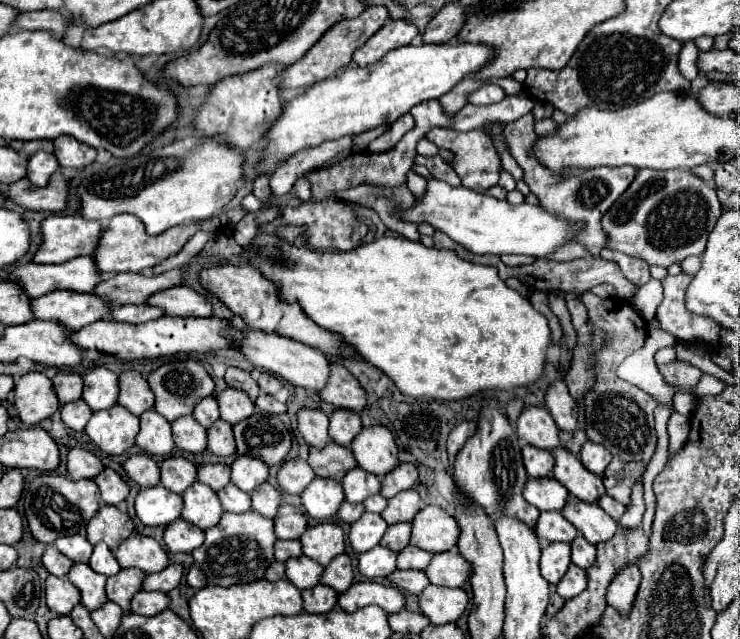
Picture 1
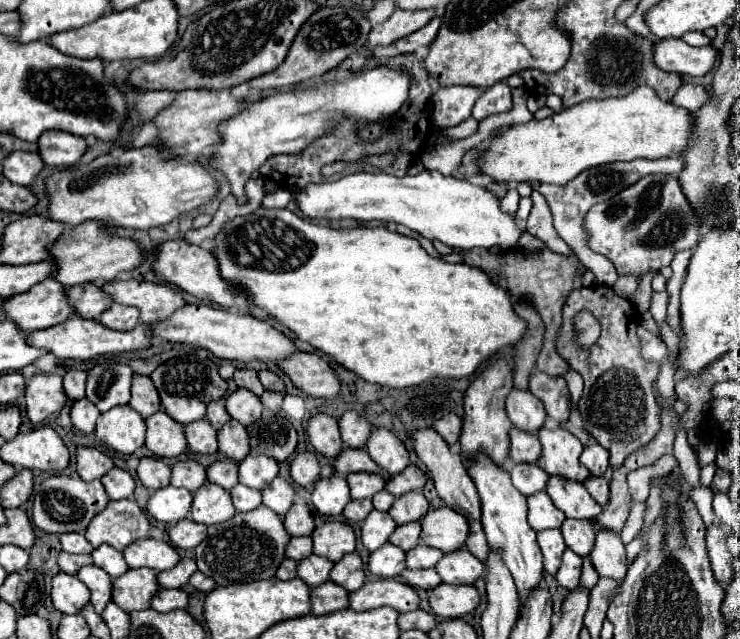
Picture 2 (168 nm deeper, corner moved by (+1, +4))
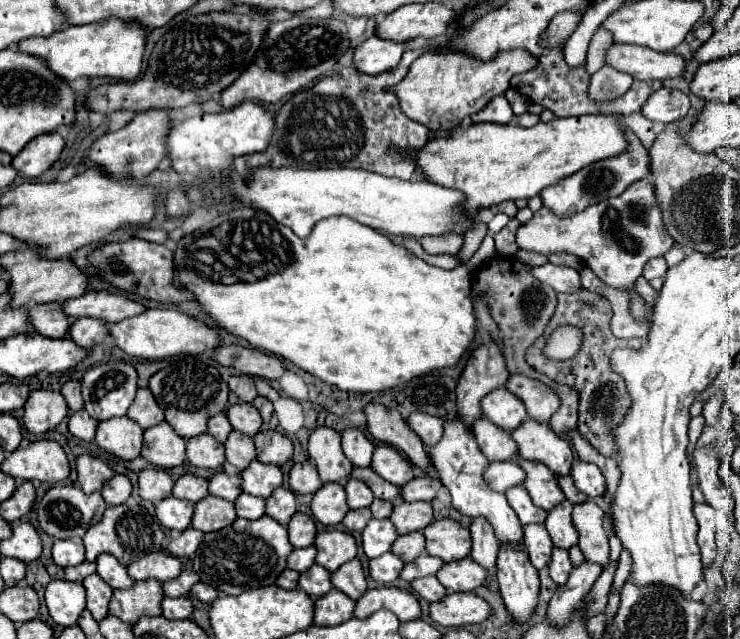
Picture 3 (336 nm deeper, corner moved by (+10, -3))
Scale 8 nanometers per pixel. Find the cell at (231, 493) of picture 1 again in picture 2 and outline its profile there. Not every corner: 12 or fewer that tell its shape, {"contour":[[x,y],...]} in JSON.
{"contour":[[237,483],[229,491],[235,511],[253,511],[261,493]]}

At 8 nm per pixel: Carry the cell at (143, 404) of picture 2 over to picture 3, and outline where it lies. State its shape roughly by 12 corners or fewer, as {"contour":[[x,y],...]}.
{"contour":[[140,388],[128,418],[144,430],[164,420],[148,388]]}

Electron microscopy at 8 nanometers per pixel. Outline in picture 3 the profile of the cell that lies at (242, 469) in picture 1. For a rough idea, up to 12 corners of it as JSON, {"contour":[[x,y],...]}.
{"contour":[[254,460],[242,470],[242,490],[272,496],[284,480],[282,468]]}

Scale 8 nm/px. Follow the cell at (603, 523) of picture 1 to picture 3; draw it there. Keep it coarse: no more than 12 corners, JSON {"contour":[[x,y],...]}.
{"contour":[[514,460],[526,472],[524,488],[536,506],[564,500],[554,472],[534,460]]}

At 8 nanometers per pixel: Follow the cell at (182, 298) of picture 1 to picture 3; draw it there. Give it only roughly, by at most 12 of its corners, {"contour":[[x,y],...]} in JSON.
{"contour":[[100,290],[66,300],[68,318],[120,322],[144,312],[126,296]]}

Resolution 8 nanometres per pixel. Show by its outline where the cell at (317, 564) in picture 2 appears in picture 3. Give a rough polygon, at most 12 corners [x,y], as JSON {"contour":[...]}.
{"contour":[[314,564],[298,586],[312,598],[332,590],[330,570]]}

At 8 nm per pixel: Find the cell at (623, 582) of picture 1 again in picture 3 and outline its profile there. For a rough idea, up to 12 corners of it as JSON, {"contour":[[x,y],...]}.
{"contour":[[576,504],[572,524],[584,558],[608,566],[604,510]]}

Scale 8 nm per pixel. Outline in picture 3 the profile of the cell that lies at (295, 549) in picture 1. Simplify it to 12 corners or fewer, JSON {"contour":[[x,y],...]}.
{"contour":[[294,548],[288,568],[304,572],[314,564],[316,548]]}

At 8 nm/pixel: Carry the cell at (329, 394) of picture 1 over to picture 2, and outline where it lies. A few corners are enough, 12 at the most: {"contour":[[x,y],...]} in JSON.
{"contour":[[299,351],[279,367],[303,393],[339,399],[341,379],[323,357]]}

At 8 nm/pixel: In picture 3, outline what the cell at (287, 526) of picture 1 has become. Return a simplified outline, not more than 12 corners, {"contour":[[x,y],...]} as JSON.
{"contour":[[296,512],[288,524],[296,548],[314,544],[316,524],[308,514]]}

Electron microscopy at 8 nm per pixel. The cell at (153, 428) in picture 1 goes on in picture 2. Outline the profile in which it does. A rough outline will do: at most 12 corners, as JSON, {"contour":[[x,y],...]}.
{"contour":[[165,411],[145,419],[145,447],[157,457],[187,449],[183,425]]}

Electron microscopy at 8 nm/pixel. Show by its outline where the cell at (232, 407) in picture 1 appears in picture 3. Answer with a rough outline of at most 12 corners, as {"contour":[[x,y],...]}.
{"contour":[[252,404],[228,408],[232,428],[256,436],[262,416]]}

